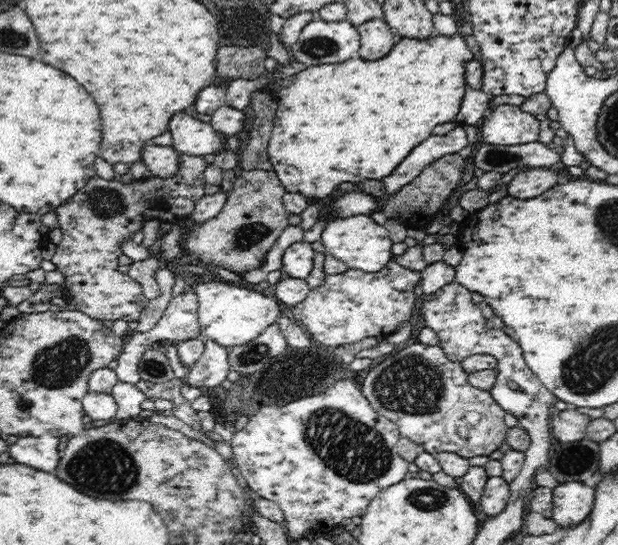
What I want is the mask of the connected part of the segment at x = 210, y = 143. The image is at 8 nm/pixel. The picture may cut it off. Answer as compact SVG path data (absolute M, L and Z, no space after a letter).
M180 112L170 120L168 130L173 137L173 147L179 154L206 156L222 148L219 132L211 125L190 114Z

